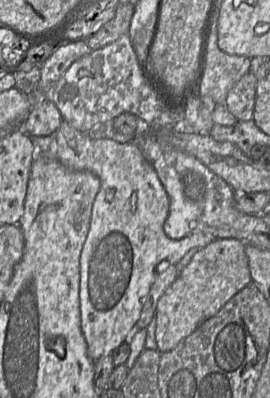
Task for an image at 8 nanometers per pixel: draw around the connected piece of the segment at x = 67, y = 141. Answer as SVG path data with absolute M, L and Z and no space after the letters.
M62 121L51 136L51 149L38 152L56 157L65 167L89 171L98 176L100 189L95 197L89 231L80 255L79 303L81 330L87 343L87 355L92 361L110 355L120 346L136 325L149 290L166 263L176 265L192 248L203 248L214 241L210 233L195 232L181 239L172 239L164 231L169 213L169 197L154 167L133 143L120 143L111 138L91 137Z

